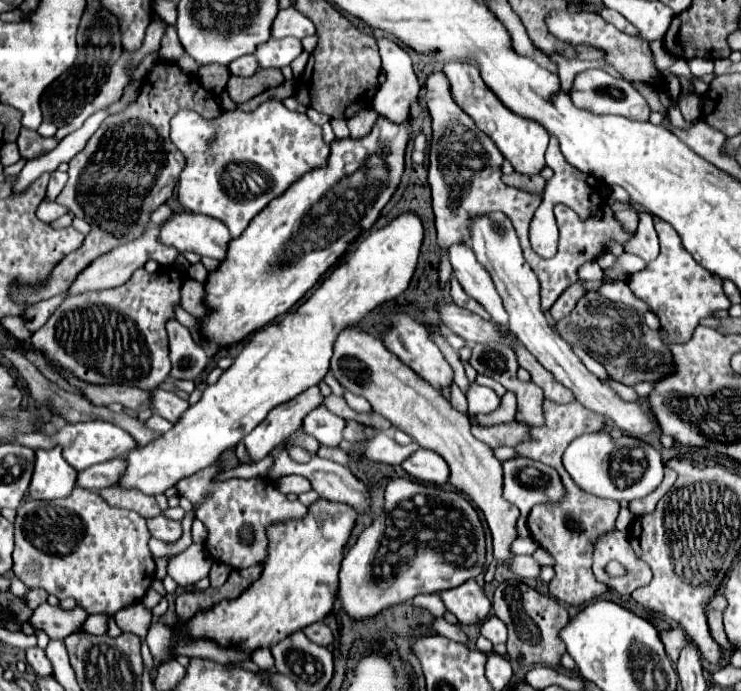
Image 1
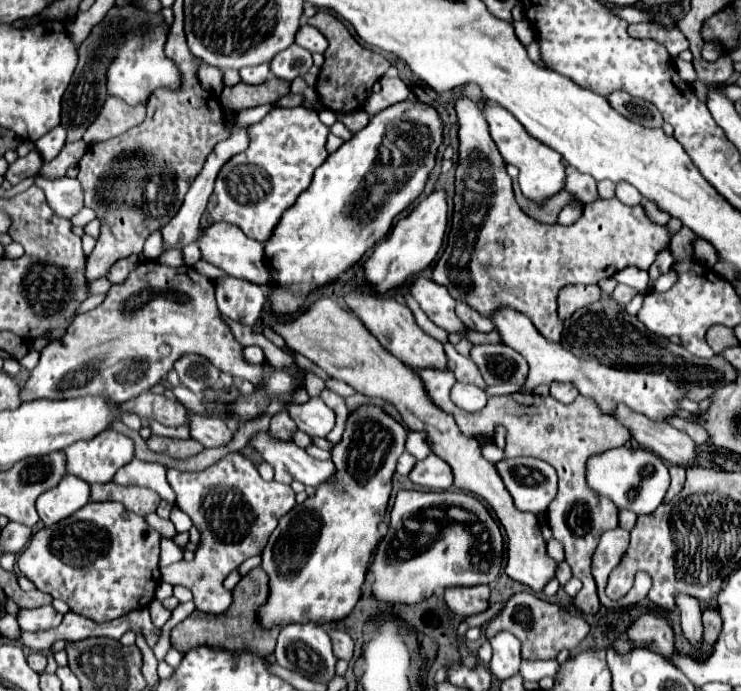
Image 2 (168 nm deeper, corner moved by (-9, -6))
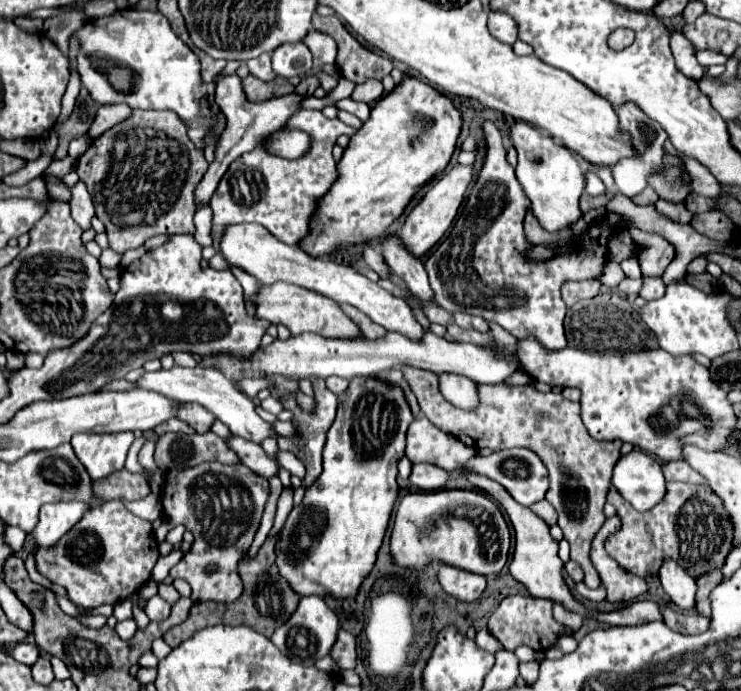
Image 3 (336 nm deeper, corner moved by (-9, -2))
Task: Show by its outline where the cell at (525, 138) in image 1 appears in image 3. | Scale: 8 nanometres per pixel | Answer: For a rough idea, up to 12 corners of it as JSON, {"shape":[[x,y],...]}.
{"shape":[[529,123],[509,139],[517,181],[547,231],[581,217],[577,157]]}

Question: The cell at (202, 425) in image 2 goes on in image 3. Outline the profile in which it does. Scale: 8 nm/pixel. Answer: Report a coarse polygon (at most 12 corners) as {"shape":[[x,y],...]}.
{"shape":[[239,435],[225,439],[239,461],[269,479],[277,465],[261,445]]}

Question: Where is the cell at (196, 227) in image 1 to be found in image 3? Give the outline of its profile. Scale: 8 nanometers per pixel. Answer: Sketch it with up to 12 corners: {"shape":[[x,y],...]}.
{"shape":[[257,223],[223,231],[229,265],[357,307],[423,337],[411,307],[329,257],[309,257]]}

